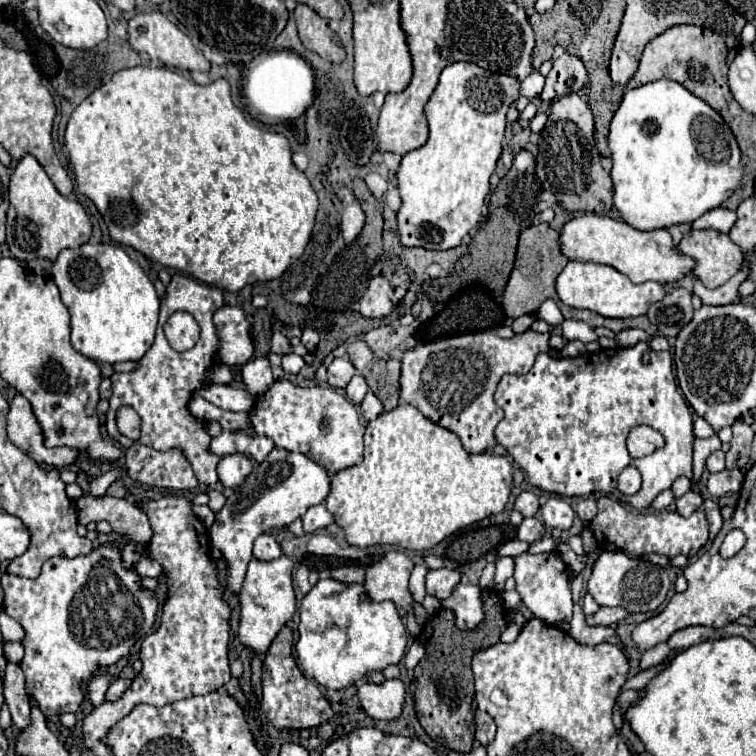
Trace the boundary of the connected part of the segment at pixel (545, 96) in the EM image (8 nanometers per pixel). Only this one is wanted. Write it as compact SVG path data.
M570 53L554 59L554 67L546 77L544 91L540 95L542 101L562 99L568 93L580 93L588 85L588 71L584 63Z

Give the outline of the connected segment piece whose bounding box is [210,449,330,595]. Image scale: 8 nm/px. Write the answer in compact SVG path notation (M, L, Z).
M274 449L260 465L256 465L252 475L246 479L244 487L236 489L226 499L226 505L222 507L220 513L216 513L216 521L210 527L212 547L222 551L222 557L228 565L226 589L232 595L240 595L242 583L244 583L244 577L246 577L246 567L248 567L248 561L252 559L252 543L254 543L256 535L260 535L262 531L270 531L274 527L284 527L284 525L292 523L294 519L300 519L310 507L320 505L328 497L328 493L330 493L330 475L326 473L326 469L322 465L318 465L316 461L312 461L310 457L306 457L302 453L292 453L292 451L286 451L286 449Z

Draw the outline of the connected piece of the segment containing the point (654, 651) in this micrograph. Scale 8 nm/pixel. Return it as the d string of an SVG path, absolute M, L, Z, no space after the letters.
M658 643L656 647L648 649L648 651L642 655L640 669L648 669L648 667L652 667L652 665L658 665L658 663L664 661L668 655L670 655L670 647L668 647L666 643Z

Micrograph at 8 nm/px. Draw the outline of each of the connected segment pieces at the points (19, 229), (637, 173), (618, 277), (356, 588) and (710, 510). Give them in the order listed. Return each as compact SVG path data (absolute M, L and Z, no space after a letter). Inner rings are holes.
M32 155L18 161L10 177L10 209L6 223L6 243L10 255L20 263L28 263L32 259L50 259L54 263L62 249L80 247L88 243L90 235L92 223L84 207L78 201L60 195L44 167Z
M658 79L646 85L640 85L636 89L626 89L620 107L616 109L612 123L610 123L608 134L608 146L612 151L612 181L614 181L614 205L620 211L622 219L632 225L638 231L654 231L654 229L666 229L670 225L680 225L680 223L694 223L698 217L702 217L704 213L720 207L732 193L734 189L740 185L740 177L742 177L742 169L740 169L740 149L738 143L730 131L730 127L724 123L724 119L720 117L718 111L714 111L706 101L702 101L700 97L696 97L694 93L690 93L684 85L672 81L672 79Z
M570 261L564 267L564 271L558 275L556 291L558 291L560 301L564 301L564 305L568 307L590 309L610 319L626 319L626 317L644 315L650 305L654 305L656 301L662 301L666 295L666 285L656 283L656 281L634 285L626 275L618 273L614 267Z
M332 577L320 579L310 589L310 593L302 599L298 631L300 631L300 637L296 643L296 653L298 653L298 665L302 673L306 677L316 679L320 685L328 689L344 689L352 685L356 679L362 679L364 675L368 675L370 671L384 669L392 663L398 663L406 653L406 641L408 641L404 623L400 621L400 615L392 601L376 603L366 595L364 585L340 583Z
M706 499L704 501L704 511L706 511L706 519L710 523L710 539L716 537L716 533L722 527L722 515L720 515L720 505L716 499Z

